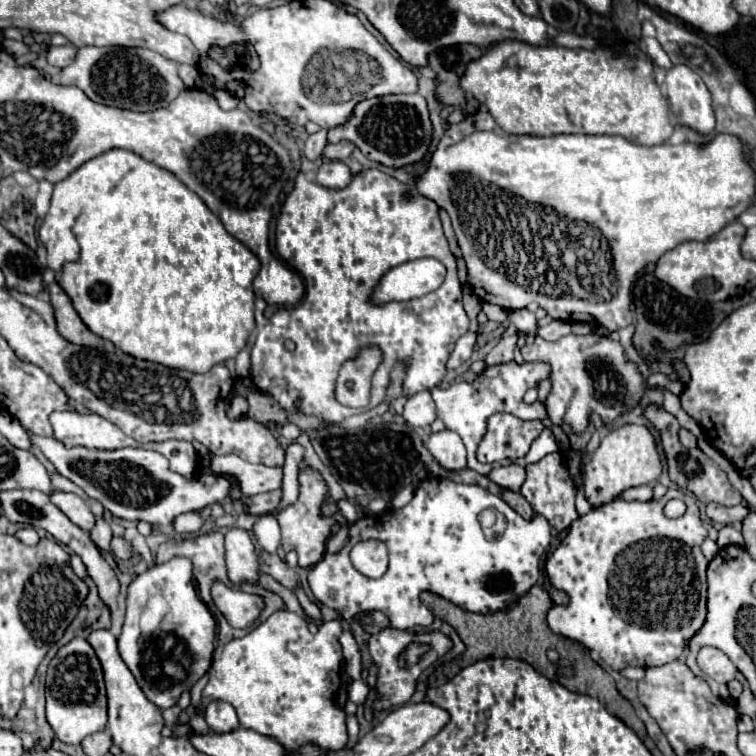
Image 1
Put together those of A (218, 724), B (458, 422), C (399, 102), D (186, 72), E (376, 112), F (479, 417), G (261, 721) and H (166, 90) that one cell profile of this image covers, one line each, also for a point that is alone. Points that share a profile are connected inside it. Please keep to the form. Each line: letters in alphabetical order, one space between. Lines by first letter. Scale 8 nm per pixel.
A
B F
C E
D
G
H

